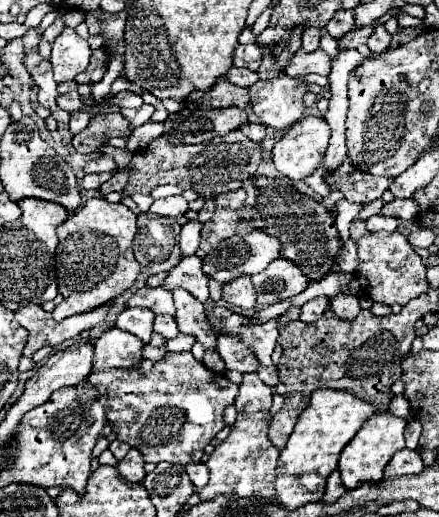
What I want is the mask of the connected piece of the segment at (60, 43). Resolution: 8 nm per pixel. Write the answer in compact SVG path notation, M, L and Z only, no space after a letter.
M65 28L53 42L53 52L51 52L55 80L57 82L73 80L79 72L83 72L89 66L89 56L91 48L87 40L77 36L75 28Z

